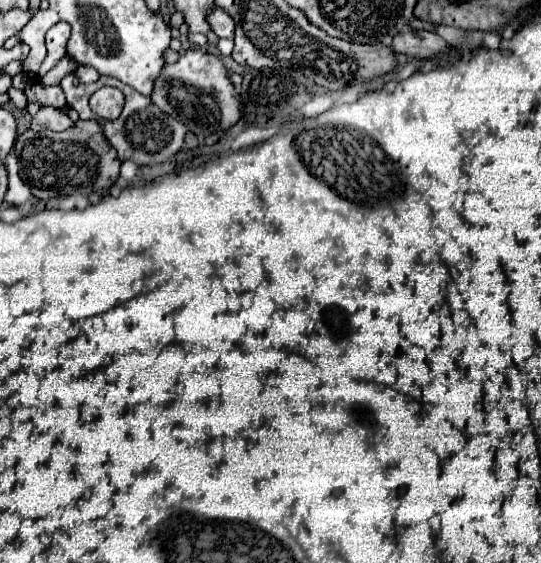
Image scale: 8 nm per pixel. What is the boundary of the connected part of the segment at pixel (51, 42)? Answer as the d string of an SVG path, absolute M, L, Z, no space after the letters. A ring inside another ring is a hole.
M58 22L54 24L48 34L46 34L46 48L48 48L48 56L40 66L40 76L46 74L50 68L54 68L64 56L66 56L66 42L70 38L70 26L66 22Z

